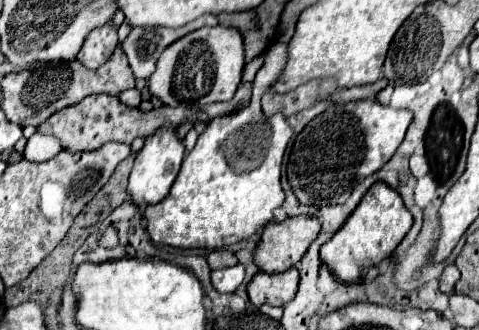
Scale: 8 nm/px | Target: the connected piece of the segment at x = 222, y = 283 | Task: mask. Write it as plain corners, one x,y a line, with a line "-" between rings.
236,264
232,268
222,268
222,270
214,270
212,272
212,286
220,294
236,292
236,288
242,284
242,280
244,280
244,266
242,264

